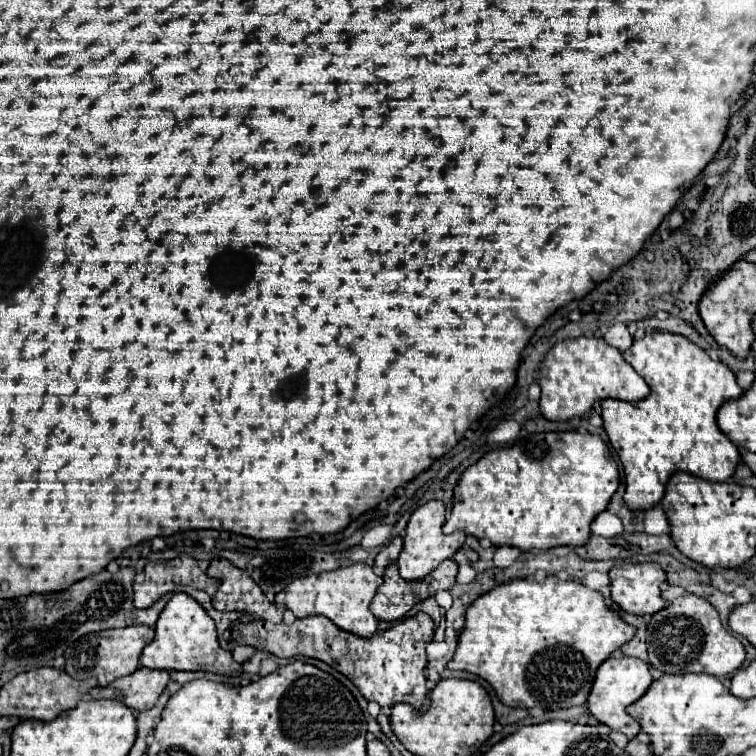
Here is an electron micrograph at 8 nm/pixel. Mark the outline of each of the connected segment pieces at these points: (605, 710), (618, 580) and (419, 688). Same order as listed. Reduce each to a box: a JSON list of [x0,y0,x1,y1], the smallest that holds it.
[[587,656,653,738],[609,564,667,616],[231,612,435,712]]

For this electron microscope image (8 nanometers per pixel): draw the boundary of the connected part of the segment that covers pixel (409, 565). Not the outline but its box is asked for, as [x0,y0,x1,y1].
[397,500,465,580]

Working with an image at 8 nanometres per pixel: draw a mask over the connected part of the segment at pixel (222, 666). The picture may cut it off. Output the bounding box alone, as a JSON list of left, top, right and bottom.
[141,592,243,676]

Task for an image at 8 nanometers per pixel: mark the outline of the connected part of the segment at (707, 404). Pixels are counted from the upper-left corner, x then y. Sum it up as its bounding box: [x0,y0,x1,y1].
[601,332,743,510]

